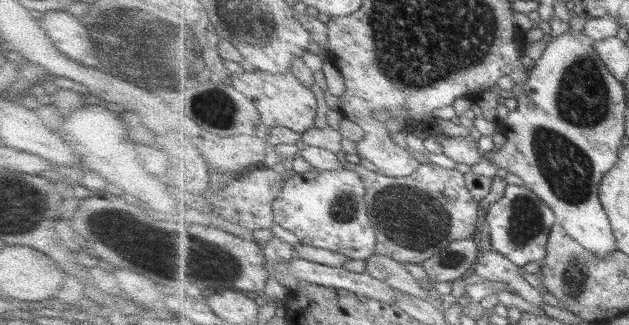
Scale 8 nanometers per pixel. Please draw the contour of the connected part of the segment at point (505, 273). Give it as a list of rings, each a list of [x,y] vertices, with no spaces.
[[[492,247],[489,251],[481,251],[478,262],[471,272],[484,280],[506,283],[508,288],[515,291],[515,295],[519,295],[526,302],[538,308],[545,306],[542,293],[533,287],[529,281],[525,281],[521,271],[523,268],[521,269],[516,263]]]

